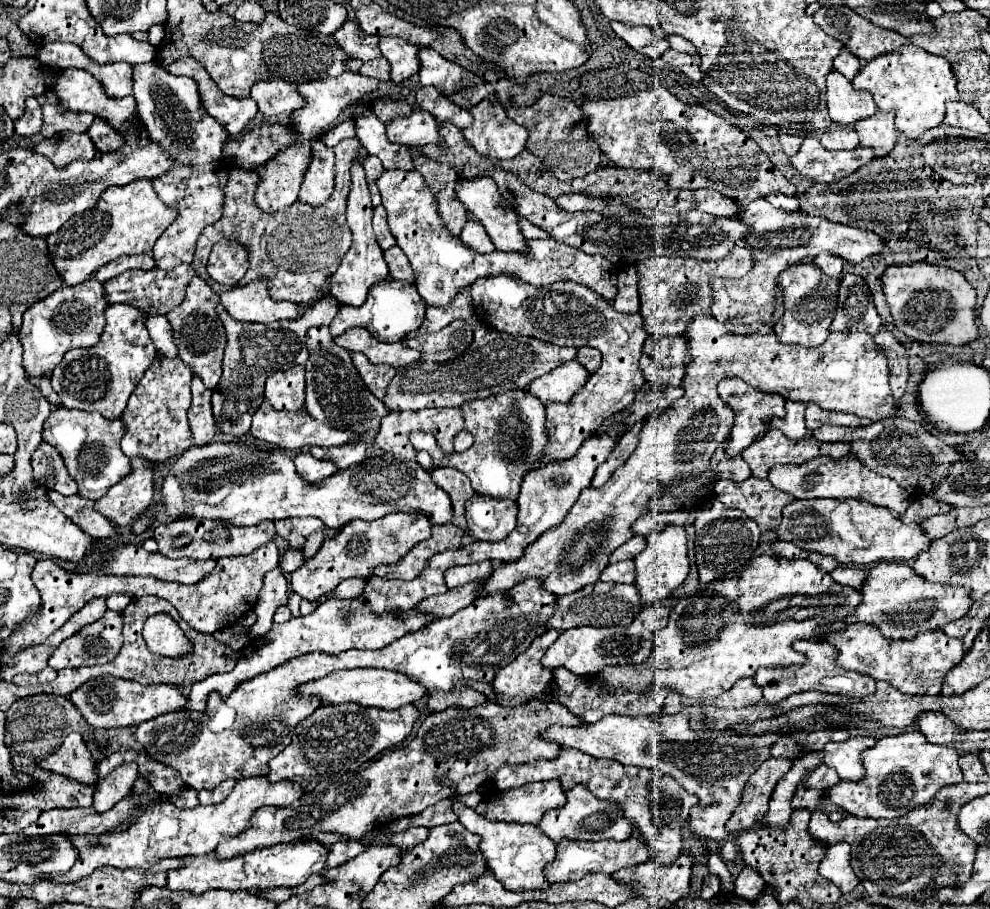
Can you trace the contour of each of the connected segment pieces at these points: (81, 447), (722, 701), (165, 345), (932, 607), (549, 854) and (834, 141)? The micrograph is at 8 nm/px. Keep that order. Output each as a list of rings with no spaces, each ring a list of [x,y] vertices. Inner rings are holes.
[[[59,407],[51,411],[51,415],[45,421],[43,441],[53,445],[61,453],[69,475],[79,485],[79,495],[85,499],[101,499],[123,475],[129,473],[129,457],[119,447],[121,419],[109,421],[97,413]]]
[[[741,679],[733,689],[705,703],[717,707],[743,707],[743,705],[755,705],[759,701],[761,701],[761,687],[753,679]]]
[[[149,315],[145,319],[145,327],[151,335],[151,341],[153,341],[157,353],[161,357],[175,359],[179,351],[173,343],[173,333],[171,333],[171,327],[169,327],[169,321],[165,319],[165,315]]]
[[[901,561],[877,563],[869,571],[865,587],[861,587],[861,593],[863,593],[863,605],[857,611],[853,611],[849,619],[863,623],[877,623],[877,627],[881,627],[881,633],[889,639],[911,639],[919,631],[943,629],[947,623],[967,615],[969,607],[973,605],[969,589],[929,583]]]
[[[457,799],[453,801],[453,807],[455,807],[455,813],[457,813],[459,821],[471,833],[477,833],[481,837],[479,847],[483,851],[483,857],[485,857],[487,865],[491,867],[491,871],[495,873],[495,877],[503,883],[505,889],[509,889],[509,891],[527,891],[527,889],[545,889],[545,887],[549,887],[549,881],[543,875],[543,867],[545,867],[549,858],[555,858],[556,844],[551,839],[547,839],[545,835],[541,835],[541,831],[537,831],[535,825],[505,823],[503,825],[503,835],[501,835],[501,823],[499,821],[489,821],[487,817],[479,815],[471,807],[465,807]]]
[[[839,127],[833,131],[827,129],[827,131],[819,133],[819,141],[827,149],[845,149],[845,151],[851,151],[859,145],[857,131],[853,127]]]

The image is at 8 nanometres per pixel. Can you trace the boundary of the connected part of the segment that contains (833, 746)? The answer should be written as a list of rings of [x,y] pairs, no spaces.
[[[853,735],[843,743],[827,743],[823,749],[823,763],[837,771],[843,781],[861,781],[865,777],[865,767],[861,763],[861,753],[875,745],[871,735]]]

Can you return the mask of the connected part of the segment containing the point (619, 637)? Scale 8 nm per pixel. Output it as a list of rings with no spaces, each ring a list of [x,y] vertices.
[[[659,603],[657,607],[647,607],[629,625],[617,625],[617,627],[609,627],[609,629],[601,629],[601,627],[569,629],[559,635],[559,639],[553,643],[553,647],[549,647],[549,651],[541,663],[549,669],[567,667],[571,673],[577,673],[577,675],[597,675],[607,665],[643,663],[651,655],[653,639],[655,639],[657,631],[661,631],[667,625],[667,617],[661,613],[657,615],[655,613],[657,609],[667,609],[667,607],[663,603]]]

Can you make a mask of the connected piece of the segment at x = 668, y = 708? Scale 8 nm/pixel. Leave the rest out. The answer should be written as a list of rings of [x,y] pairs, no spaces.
[[[670,693],[666,698],[663,706],[663,712],[667,714],[675,714],[678,713],[683,707],[681,704],[681,696],[678,693]]]

